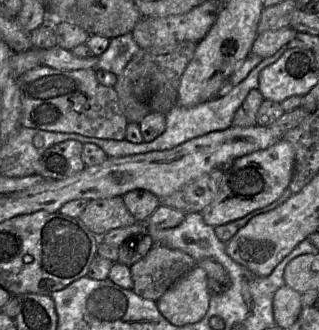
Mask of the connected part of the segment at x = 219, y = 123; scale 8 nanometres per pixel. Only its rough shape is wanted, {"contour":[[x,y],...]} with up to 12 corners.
{"contour":[[289,48],[263,59],[227,94],[193,107],[176,104],[152,142],[93,138],[107,157],[169,150],[232,126],[260,72]]}

